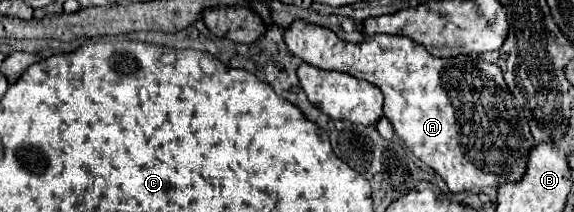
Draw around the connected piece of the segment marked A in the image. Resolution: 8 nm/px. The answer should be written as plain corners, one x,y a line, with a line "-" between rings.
303,20
293,22
285,30
285,42
287,48
303,62
309,62
323,70
345,72
375,84
385,96
383,116
393,124
395,134
419,160
423,160
445,180
451,192
499,186
503,182
517,182
525,174
527,154
533,148
535,140
529,132
529,124
523,110
517,110
515,106
515,96
507,88
499,66
483,62
475,56
437,58
407,36
377,34
365,36
359,44
351,44
341,40
333,30

